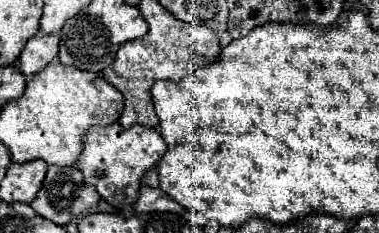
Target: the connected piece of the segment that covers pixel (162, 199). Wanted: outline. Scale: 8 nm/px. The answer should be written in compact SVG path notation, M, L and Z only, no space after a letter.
M142 187L140 189L140 197L134 205L136 213L162 213L162 211L172 211L172 213L182 213L184 207L178 205L176 201L172 201L170 197L166 197L166 193L162 193L162 189L152 189L152 187Z

